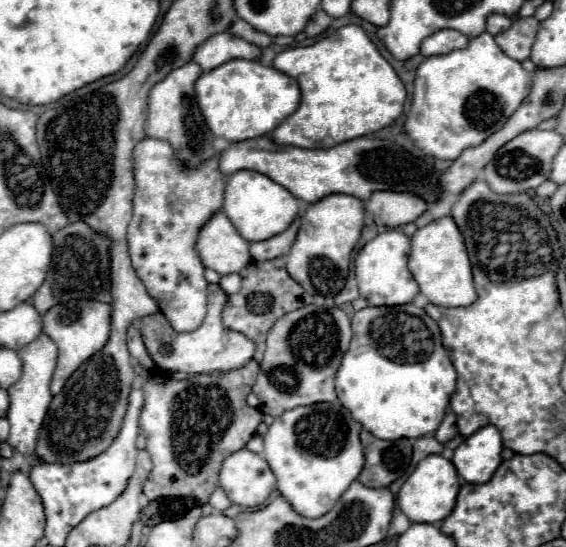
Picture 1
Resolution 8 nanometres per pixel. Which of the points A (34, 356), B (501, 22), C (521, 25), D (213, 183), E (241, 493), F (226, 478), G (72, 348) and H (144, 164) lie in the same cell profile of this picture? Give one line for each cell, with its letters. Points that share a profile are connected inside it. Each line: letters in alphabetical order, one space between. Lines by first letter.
A
B
C
D H
E F
G

